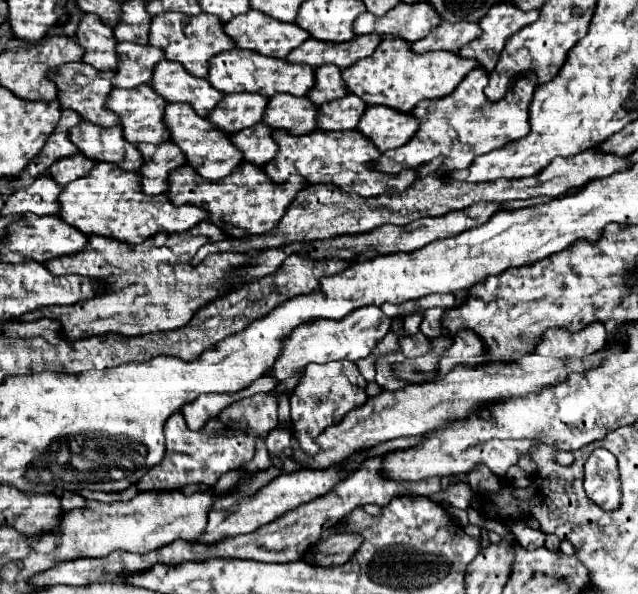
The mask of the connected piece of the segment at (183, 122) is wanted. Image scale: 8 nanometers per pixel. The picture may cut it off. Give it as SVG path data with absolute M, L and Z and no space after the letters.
M168 103L164 111L164 125L170 131L170 141L176 143L184 153L186 163L204 179L222 179L224 175L230 175L238 163L242 163L242 155L238 155L238 149L230 143L230 137L212 127L208 119L198 117L186 103Z

